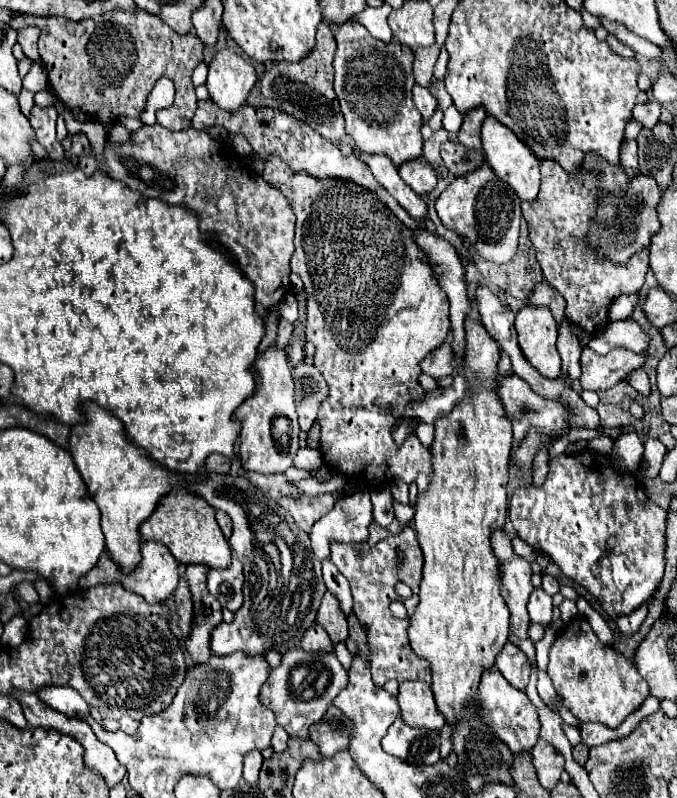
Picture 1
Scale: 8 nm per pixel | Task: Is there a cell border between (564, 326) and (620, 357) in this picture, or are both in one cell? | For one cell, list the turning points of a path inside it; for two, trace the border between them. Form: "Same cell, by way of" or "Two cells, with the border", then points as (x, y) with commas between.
Two cells, with the border (571, 325), (573, 335), (575, 335), (575, 337), (579, 337), (582, 345), (580, 360), (581, 376), (579, 379)

